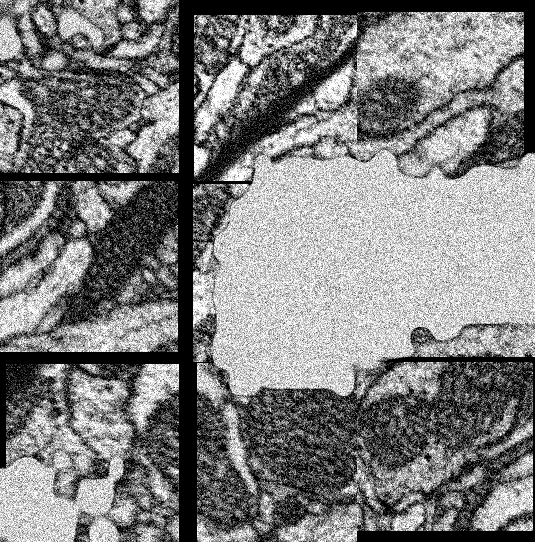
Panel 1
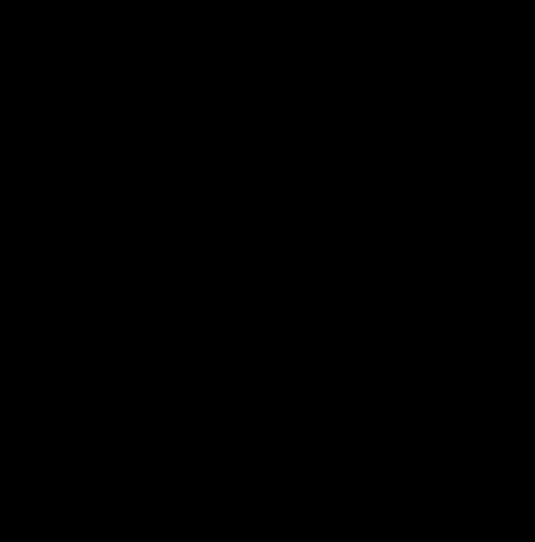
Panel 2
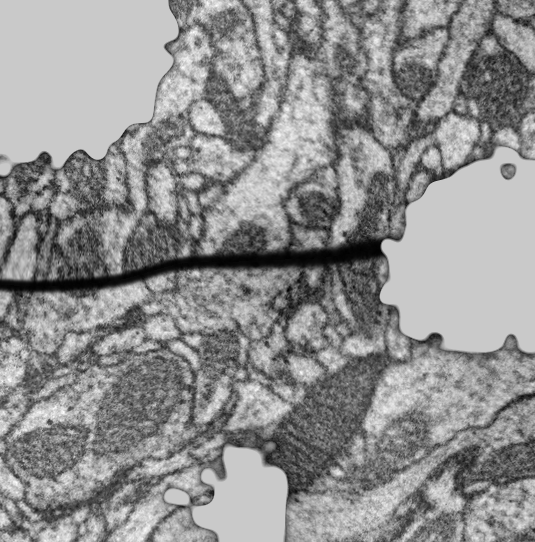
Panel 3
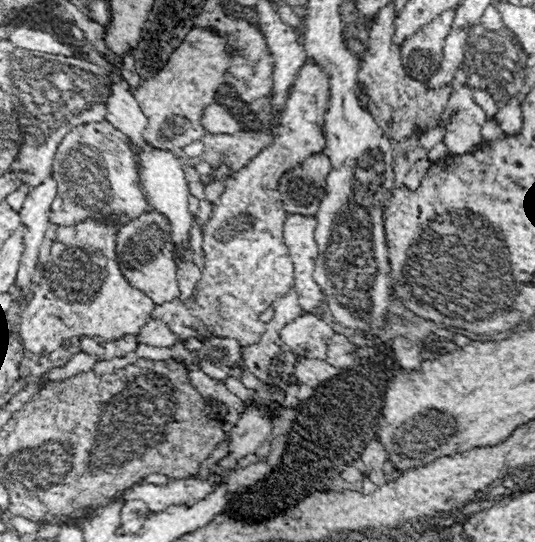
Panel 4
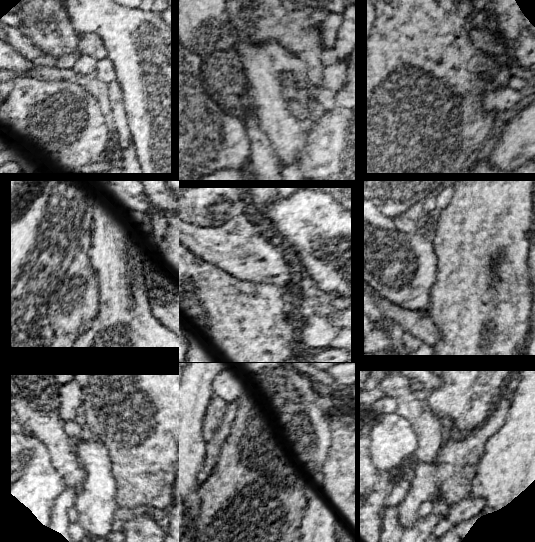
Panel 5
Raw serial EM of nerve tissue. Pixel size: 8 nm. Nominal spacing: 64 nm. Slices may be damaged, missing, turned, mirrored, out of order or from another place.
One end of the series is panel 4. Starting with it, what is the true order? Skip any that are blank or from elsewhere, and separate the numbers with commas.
4, 3, 1, 5

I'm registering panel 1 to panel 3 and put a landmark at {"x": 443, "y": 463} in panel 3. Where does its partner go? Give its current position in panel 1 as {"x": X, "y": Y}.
{"x": 444, "y": 129}

